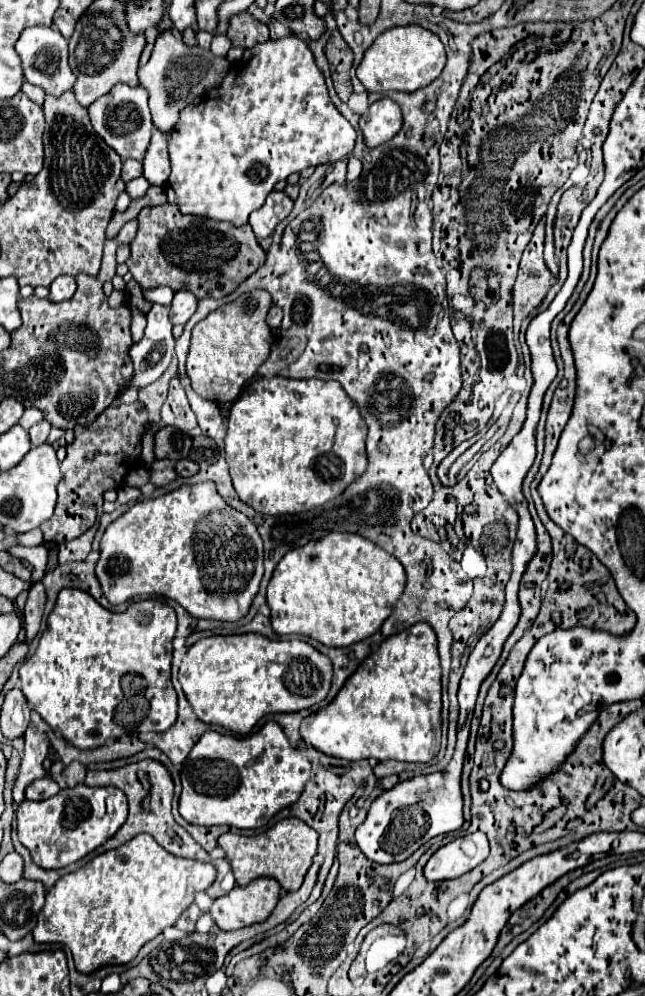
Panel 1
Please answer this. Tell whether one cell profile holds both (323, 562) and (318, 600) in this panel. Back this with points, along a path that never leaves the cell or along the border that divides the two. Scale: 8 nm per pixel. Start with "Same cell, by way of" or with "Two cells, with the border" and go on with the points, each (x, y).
Same cell, by way of (317, 599)

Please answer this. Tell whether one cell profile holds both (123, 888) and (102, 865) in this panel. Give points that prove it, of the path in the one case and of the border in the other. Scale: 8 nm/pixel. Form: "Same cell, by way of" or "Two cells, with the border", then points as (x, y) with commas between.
Same cell, by way of (107, 878)

